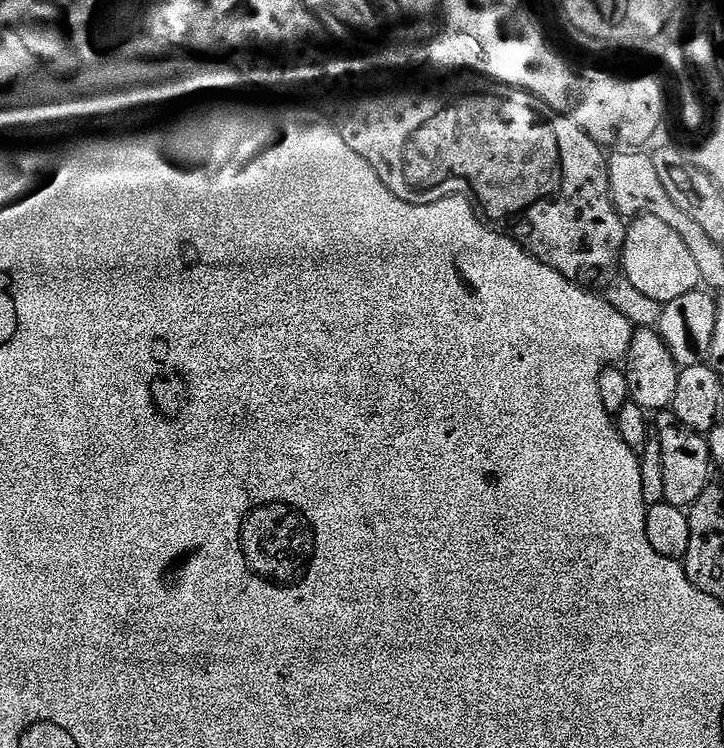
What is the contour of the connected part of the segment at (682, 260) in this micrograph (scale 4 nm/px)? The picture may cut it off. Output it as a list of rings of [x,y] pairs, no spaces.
[[[638,216],[627,225],[627,229],[622,253],[622,276],[631,282],[635,289],[646,294],[647,298],[656,299],[658,303],[665,305],[674,302],[674,298],[682,298],[682,294],[690,294],[701,287],[702,264],[701,261],[696,261],[699,260],[697,253],[686,250],[686,242],[682,242],[682,238],[678,238],[678,234],[674,234],[674,230],[670,230],[670,226],[662,222],[662,218]]]

